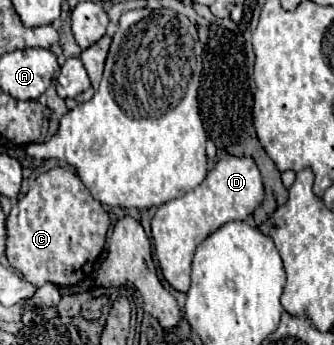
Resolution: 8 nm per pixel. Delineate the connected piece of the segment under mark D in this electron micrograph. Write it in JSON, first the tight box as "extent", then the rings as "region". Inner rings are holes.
{"extent":[151,156,263,292],"region":[[[227,156],[215,164],[215,170],[211,170],[195,190],[161,204],[151,220],[151,232],[163,278],[175,290],[187,292],[191,284],[189,274],[195,246],[199,246],[223,224],[233,220],[247,220],[261,206],[263,198],[263,182],[255,162],[251,158]]]}

